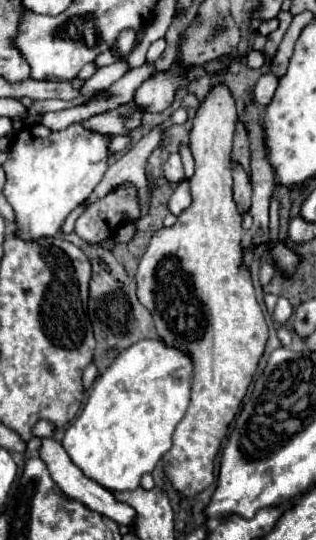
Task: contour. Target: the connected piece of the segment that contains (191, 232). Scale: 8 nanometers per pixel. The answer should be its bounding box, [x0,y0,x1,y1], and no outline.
[136,84,268,496]

